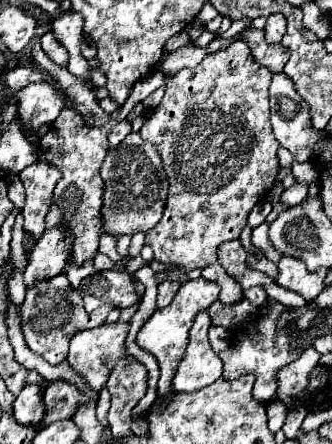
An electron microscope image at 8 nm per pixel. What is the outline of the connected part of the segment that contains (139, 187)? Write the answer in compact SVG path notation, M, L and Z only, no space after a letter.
M130 133L116 149L108 151L100 167L100 177L104 181L102 221L108 235L148 233L162 219L168 197L168 179L158 149L152 143L142 141L140 133Z

